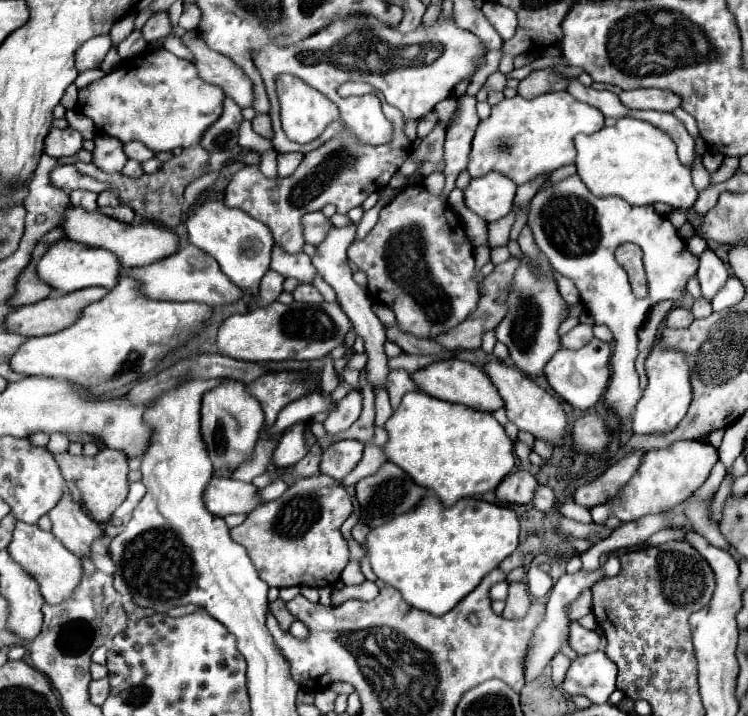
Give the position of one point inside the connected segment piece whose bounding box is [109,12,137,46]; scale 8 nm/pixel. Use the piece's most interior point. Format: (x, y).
(122, 28)

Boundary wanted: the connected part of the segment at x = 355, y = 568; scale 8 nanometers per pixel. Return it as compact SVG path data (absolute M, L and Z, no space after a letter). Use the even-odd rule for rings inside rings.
M351 560L347 564L347 568L341 574L341 580L343 580L345 586L349 586L349 584L361 584L365 580L365 576L361 574L361 568L359 568L359 562L357 560Z

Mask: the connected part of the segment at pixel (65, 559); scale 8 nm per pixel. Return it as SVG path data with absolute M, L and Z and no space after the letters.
M17 522L13 532L13 542L9 544L7 550L19 566L23 566L31 576L37 578L41 586L41 594L47 604L57 606L75 594L83 576L81 560L75 554L71 554L63 544L59 544L59 540L51 532L41 530L37 524Z

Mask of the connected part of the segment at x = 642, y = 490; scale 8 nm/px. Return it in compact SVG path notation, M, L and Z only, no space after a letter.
M681 440L663 450L649 450L643 456L637 476L615 496L615 500L591 508L593 522L603 524L609 514L617 514L617 518L627 522L649 514L659 514L661 510L665 512L683 502L683 498L689 498L709 478L709 472L717 460L717 448L699 440Z

